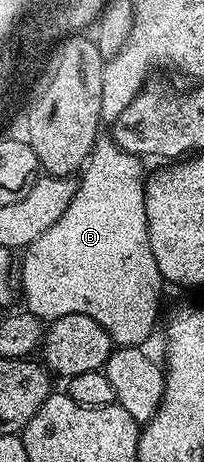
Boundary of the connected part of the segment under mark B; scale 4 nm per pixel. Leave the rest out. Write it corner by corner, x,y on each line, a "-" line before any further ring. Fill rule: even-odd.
98,137
97,142
93,145
93,151
89,153
89,160
85,163
79,174
77,182
77,191
73,193
73,199
67,204
67,210
39,236
30,243
24,251
25,259
19,262
19,290
25,293
24,309
35,317
42,320
52,320
59,316
68,314
82,314
91,316
91,320
99,323
106,332
111,336
114,347
118,346
139,346
144,347
145,341
153,334
153,325
157,322
157,293
163,287
163,279
159,268
155,264
155,256
151,256
151,244
149,243
149,233
147,232
147,212
145,211
145,188
143,185
143,174
141,178
142,159
136,158
131,152
123,152
113,142
112,137

